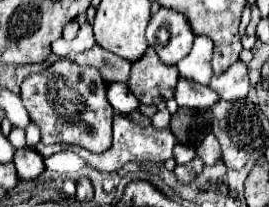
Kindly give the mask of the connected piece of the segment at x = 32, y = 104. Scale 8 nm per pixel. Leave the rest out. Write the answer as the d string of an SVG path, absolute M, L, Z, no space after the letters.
M66 58L56 60L40 74L30 74L22 82L22 102L30 120L42 130L44 144L78 144L90 152L104 152L112 144L114 110L106 100L108 84L94 66L80 66Z

